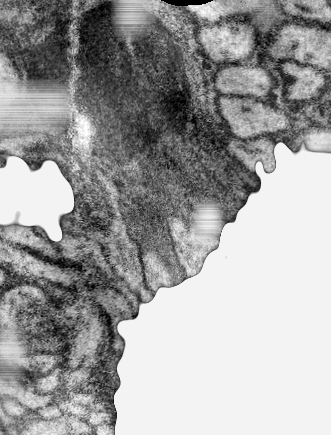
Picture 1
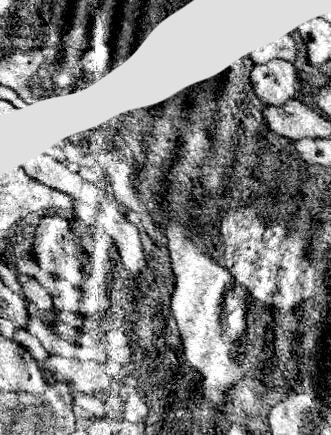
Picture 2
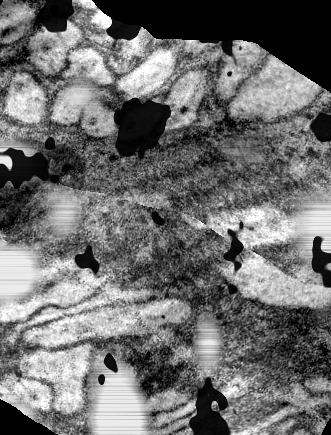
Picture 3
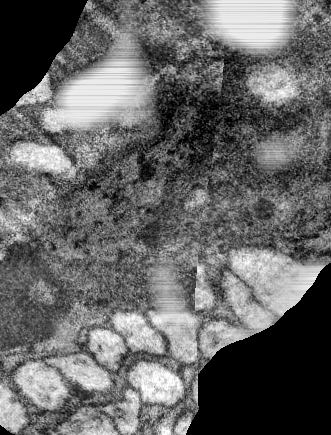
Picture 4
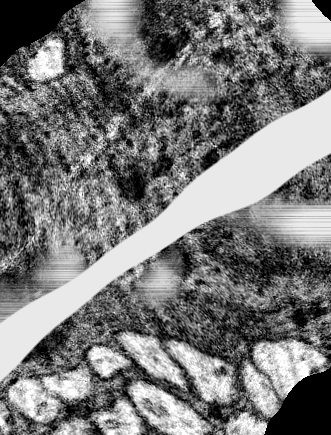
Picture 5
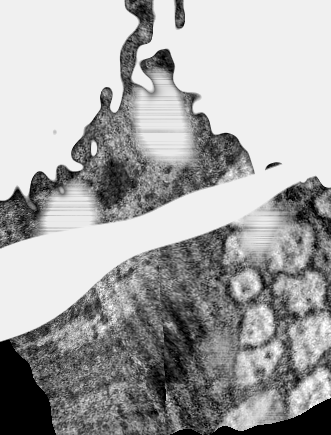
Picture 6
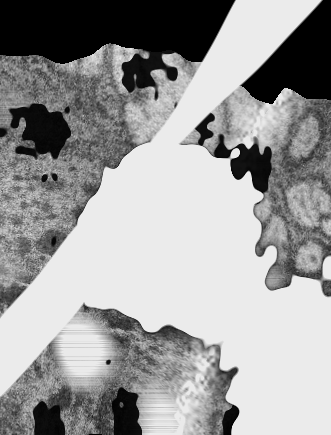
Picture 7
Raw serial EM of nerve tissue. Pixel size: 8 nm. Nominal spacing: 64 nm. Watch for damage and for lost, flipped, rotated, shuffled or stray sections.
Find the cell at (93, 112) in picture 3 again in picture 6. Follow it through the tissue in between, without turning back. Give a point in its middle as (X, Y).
(245, 285)

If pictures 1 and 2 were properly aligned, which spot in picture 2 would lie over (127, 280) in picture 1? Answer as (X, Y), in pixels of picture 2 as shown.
(135, 207)

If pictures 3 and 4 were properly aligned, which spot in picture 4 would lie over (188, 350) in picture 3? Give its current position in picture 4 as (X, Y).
(165, 79)

